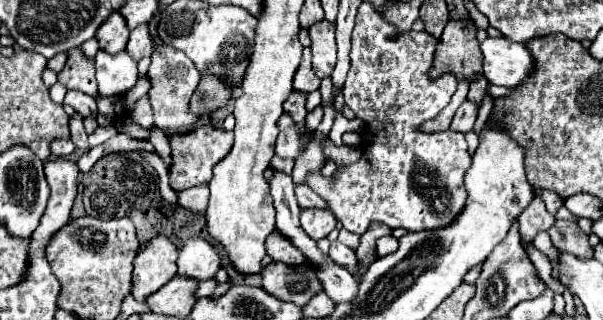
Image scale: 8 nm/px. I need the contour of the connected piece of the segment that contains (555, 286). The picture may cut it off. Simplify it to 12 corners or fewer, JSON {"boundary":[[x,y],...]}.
{"boundary":[[533,245],[526,249],[538,276],[555,293],[564,286],[551,276],[548,257]]}

